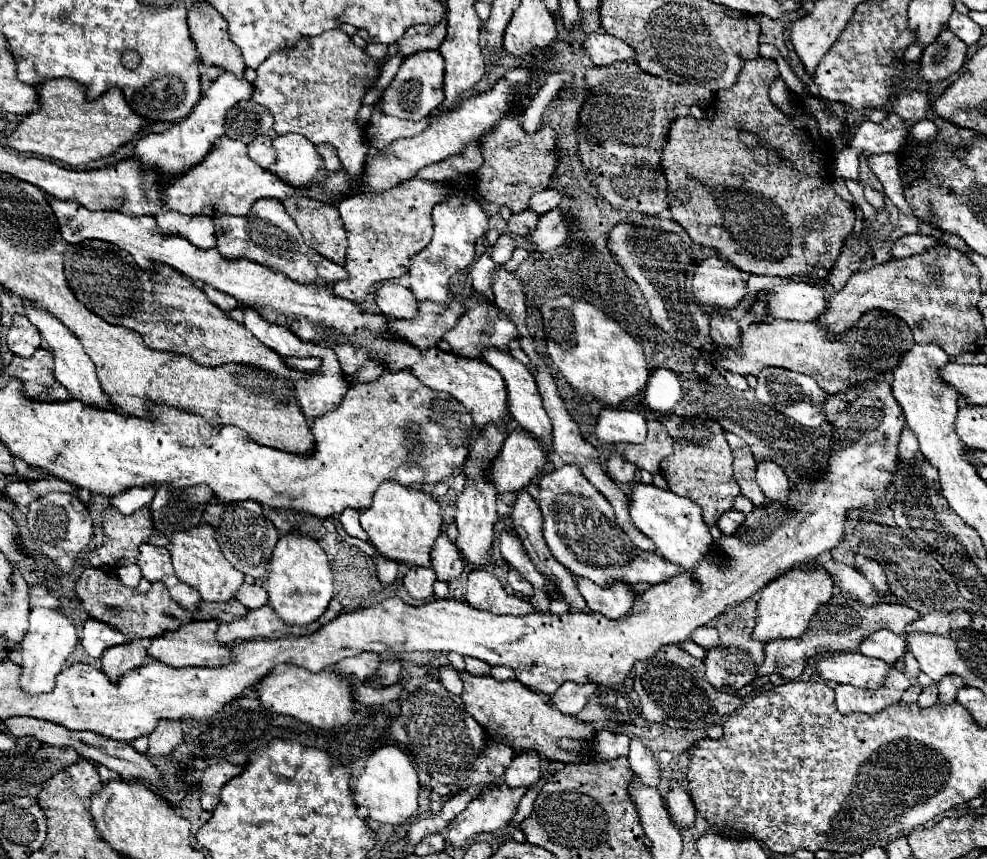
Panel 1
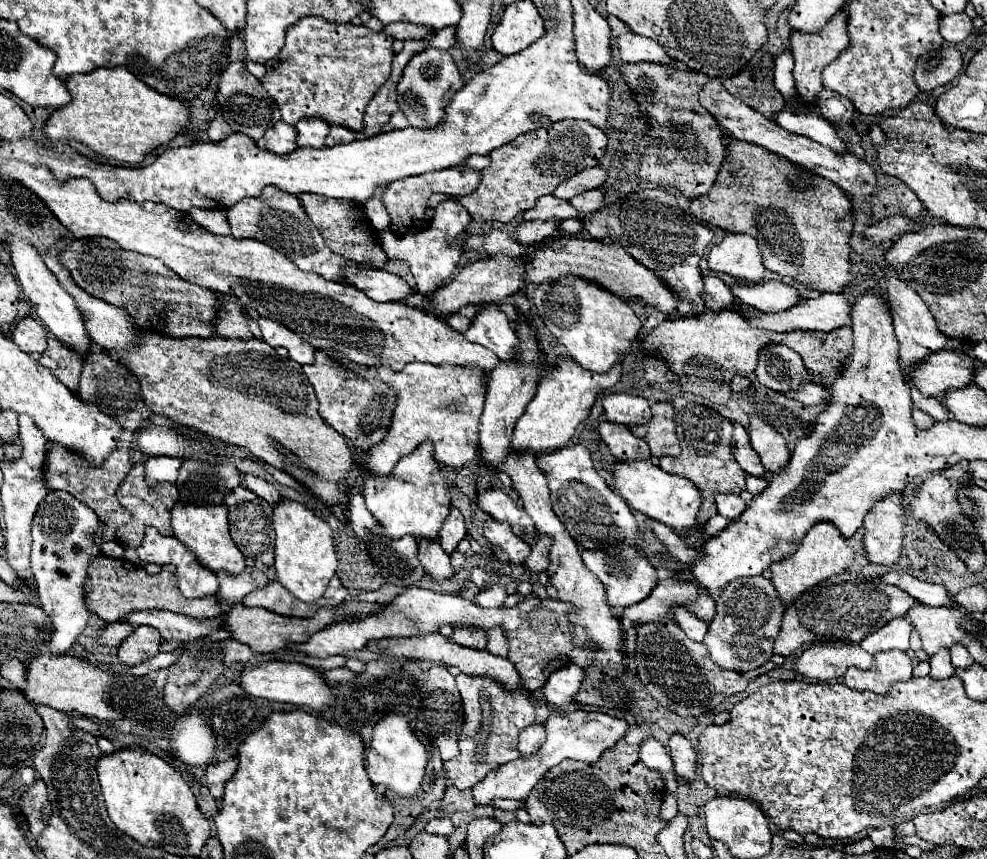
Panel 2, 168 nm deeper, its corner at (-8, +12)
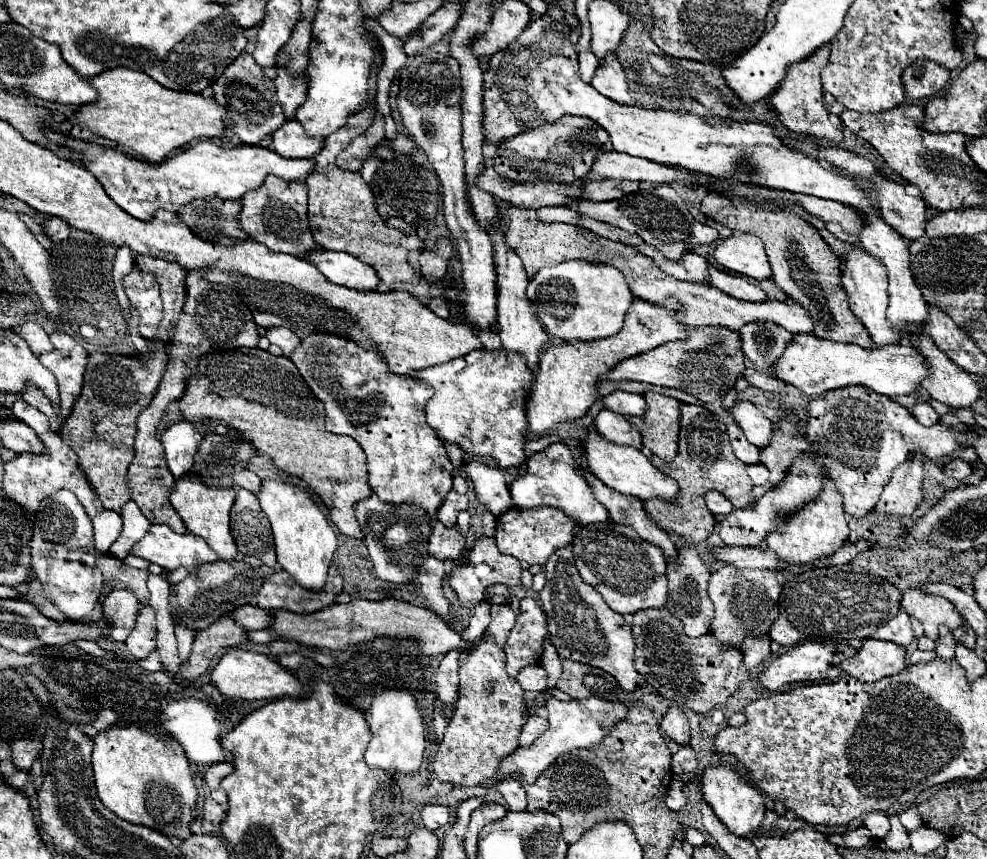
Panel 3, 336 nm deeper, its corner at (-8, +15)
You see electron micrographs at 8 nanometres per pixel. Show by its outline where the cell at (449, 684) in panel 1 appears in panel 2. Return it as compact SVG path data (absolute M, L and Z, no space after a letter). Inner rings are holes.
M467 674L457 676L457 688L463 698L465 708L465 724L459 734L459 758L451 762L443 762L443 768L449 776L449 782L459 790L473 788L481 782L489 772L497 770L499 766L517 760L517 736L523 728L535 722L535 706L523 692L505 692L499 684L497 688L485 688L483 678L471 678Z

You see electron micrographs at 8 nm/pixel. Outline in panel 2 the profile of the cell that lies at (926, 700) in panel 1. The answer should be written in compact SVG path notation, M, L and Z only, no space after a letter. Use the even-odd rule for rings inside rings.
M939 650L935 656L931 656L929 664L931 664L929 676L935 680L943 680L943 678L949 678L955 674L951 660L949 660L949 650Z

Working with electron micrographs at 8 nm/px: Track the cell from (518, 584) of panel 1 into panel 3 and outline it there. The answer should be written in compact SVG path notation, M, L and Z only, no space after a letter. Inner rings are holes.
M511 507L507 513L497 517L497 547L505 555L513 555L519 561L527 561L529 565L545 565L551 557L553 549L561 549L573 541L573 529L577 527L571 517L567 517L561 509L551 507L535 507L535 509L519 509Z

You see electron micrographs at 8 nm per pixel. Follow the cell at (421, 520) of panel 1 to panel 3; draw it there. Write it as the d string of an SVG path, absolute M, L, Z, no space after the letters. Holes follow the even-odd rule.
M311 333L301 339L299 349L289 357L307 381L317 399L323 401L327 419L325 425L335 435L353 437L367 455L369 485L373 493L385 503L415 503L427 513L437 513L445 495L453 487L453 465L447 457L443 441L435 437L435 431L425 421L425 405L431 399L433 389L419 379L391 373L385 357L373 349L363 349L357 343L331 333Z

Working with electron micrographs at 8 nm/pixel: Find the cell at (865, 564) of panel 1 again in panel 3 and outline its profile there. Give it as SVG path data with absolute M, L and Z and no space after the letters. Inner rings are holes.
M911 457L911 461L905 461L899 465L899 469L893 471L893 477L885 485L875 511L895 517L911 517L917 505L923 501L921 481L923 457Z

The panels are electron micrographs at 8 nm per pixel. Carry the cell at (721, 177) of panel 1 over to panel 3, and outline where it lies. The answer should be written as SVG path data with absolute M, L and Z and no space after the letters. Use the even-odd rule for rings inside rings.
M715 193L705 195L701 203L701 213L733 231L753 233L763 239L775 285L795 303L805 305L811 319L815 321L815 329L811 331L815 337L837 343L855 343L863 349L875 347L871 345L871 335L867 333L867 329L863 329L863 323L849 309L847 293L841 287L841 259L829 249L817 229L813 229L807 221L787 211L765 213L759 205L751 201L737 203L731 199L723 199Z

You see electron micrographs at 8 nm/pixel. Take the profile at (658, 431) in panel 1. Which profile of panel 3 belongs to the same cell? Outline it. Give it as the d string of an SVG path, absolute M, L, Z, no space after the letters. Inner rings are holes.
M647 391L643 397L647 401L647 413L643 417L631 417L631 423L653 455L671 461L677 455L681 401L655 391Z

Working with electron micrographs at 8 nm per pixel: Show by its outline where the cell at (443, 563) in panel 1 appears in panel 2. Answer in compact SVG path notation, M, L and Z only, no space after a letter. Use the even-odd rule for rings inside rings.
M453 506L447 520L443 522L443 528L439 532L439 544L443 550L447 550L449 554L455 552L457 544L461 538L467 536L467 530L465 530L465 522L463 522L463 516L461 512Z

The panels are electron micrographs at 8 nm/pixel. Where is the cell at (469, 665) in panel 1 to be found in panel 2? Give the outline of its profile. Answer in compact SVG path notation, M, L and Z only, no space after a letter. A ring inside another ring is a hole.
M453 628L453 640L461 646L475 648L475 650L485 650L487 648L487 638L481 630L473 628Z

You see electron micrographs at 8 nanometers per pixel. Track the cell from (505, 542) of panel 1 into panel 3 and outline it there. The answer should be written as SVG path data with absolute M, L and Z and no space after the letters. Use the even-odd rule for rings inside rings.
M469 459L461 465L461 471L467 475L467 479L473 481L473 489L477 493L477 499L495 517L499 517L499 513L505 513L507 509L513 507L503 469L489 467L477 459Z

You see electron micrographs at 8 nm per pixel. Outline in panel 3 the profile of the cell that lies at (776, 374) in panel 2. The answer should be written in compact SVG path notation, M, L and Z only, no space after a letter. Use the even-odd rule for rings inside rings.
M753 321L751 325L743 325L743 329L739 329L739 337L741 349L753 367L771 375L773 363L783 353L787 341L791 341L793 335L787 329L773 325L773 321Z

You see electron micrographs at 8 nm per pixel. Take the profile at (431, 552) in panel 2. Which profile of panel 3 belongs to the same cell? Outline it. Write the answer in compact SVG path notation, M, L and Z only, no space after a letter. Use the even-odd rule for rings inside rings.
M441 521L431 523L433 533L429 539L429 555L439 561L459 559L465 551L465 535L457 525L443 525Z

